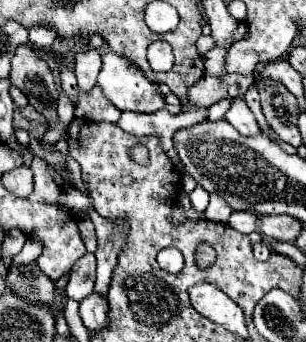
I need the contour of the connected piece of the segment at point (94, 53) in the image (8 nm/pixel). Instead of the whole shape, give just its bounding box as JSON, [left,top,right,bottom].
[74,50,100,92]

